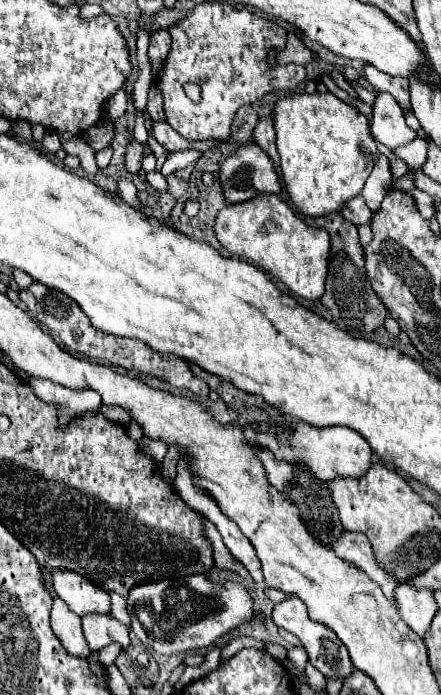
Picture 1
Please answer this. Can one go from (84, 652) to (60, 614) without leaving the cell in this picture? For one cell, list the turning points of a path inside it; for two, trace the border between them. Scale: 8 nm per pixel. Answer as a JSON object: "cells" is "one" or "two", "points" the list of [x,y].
{"cells":"one","points":[[76,646]]}

